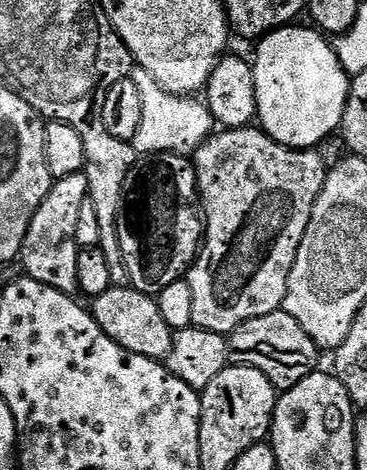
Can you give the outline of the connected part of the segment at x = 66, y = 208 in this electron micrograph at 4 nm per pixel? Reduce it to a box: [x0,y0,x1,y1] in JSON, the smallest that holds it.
[20,174,88,293]

